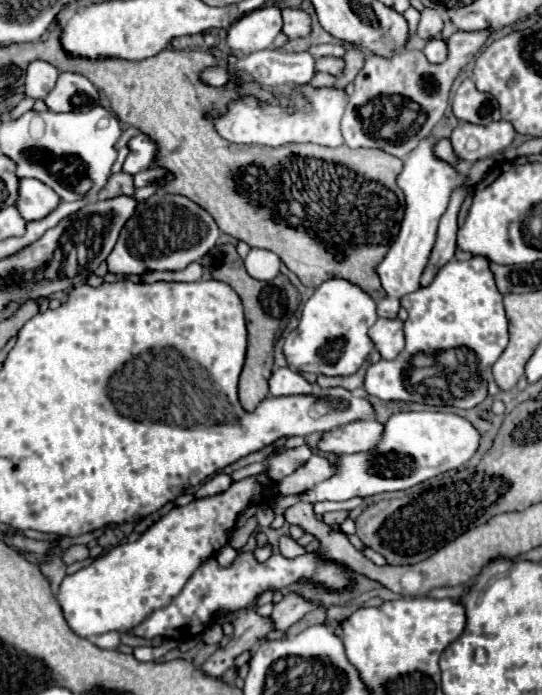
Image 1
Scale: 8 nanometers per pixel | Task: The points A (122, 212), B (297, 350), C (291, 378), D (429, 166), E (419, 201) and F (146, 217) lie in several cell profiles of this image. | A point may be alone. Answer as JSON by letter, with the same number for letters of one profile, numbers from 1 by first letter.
{"A":1,"B":2,"C":3,"D":4,"E":4,"F":5}

